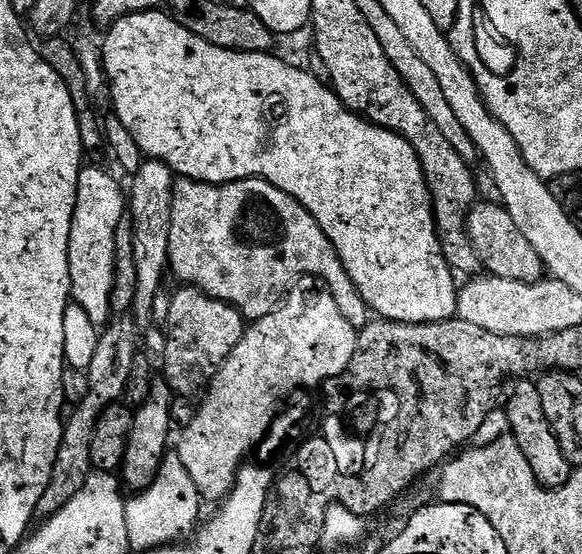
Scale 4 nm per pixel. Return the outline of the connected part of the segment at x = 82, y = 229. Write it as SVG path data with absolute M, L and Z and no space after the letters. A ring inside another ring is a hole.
M83 168L78 177L78 194L76 195L76 211L72 215L72 235L68 247L68 263L70 264L70 291L73 304L79 305L88 313L92 323L102 327L111 320L110 304L112 303L112 283L116 267L116 227L120 227L120 217L128 211L128 197L118 186L118 181L110 173L102 169Z

